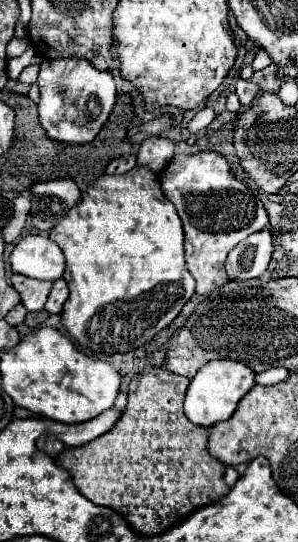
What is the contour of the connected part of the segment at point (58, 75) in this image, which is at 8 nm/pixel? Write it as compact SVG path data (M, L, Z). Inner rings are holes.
M82 57L44 59L40 63L38 85L40 123L52 139L64 143L90 143L106 123L116 101L116 85L112 73L96 69L88 59Z

